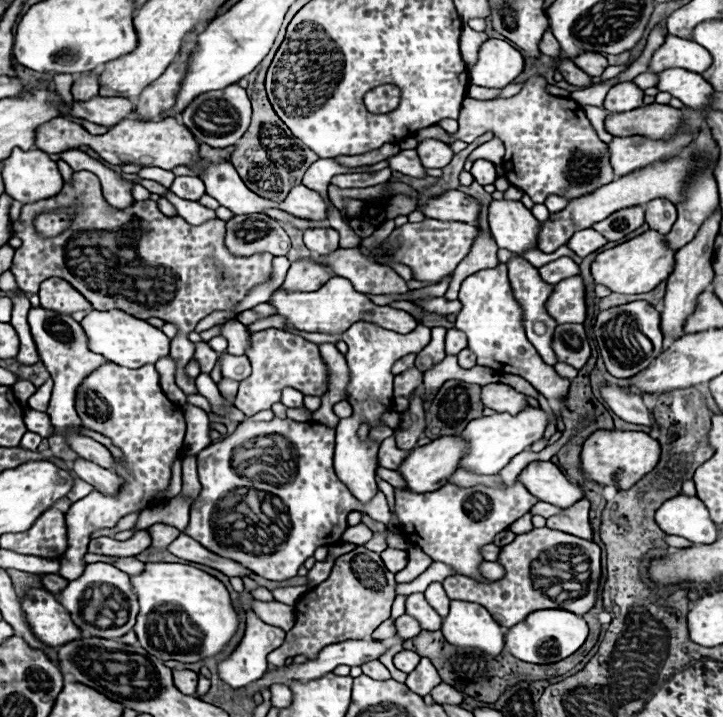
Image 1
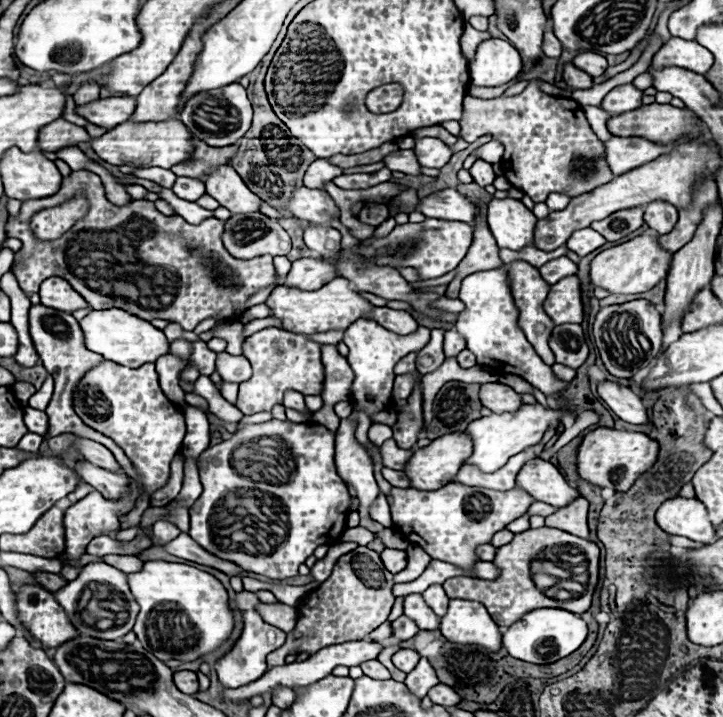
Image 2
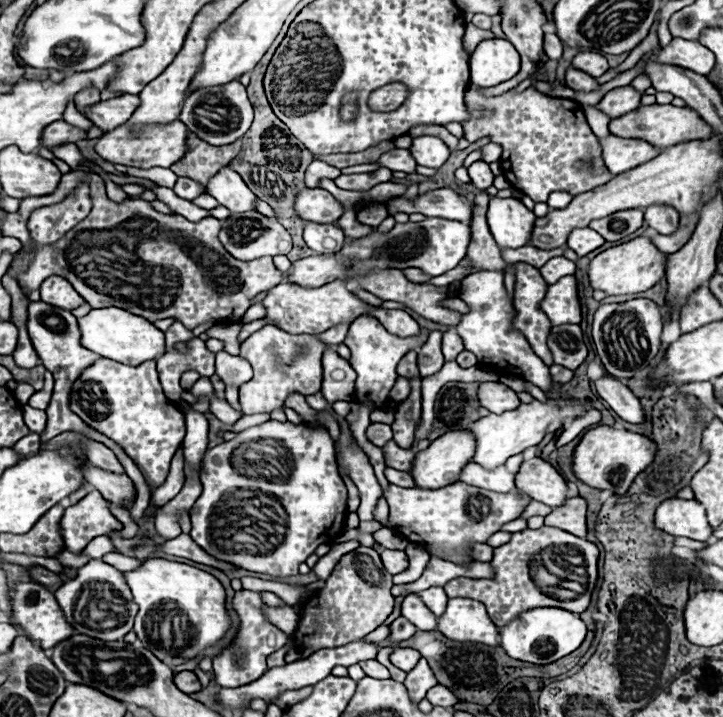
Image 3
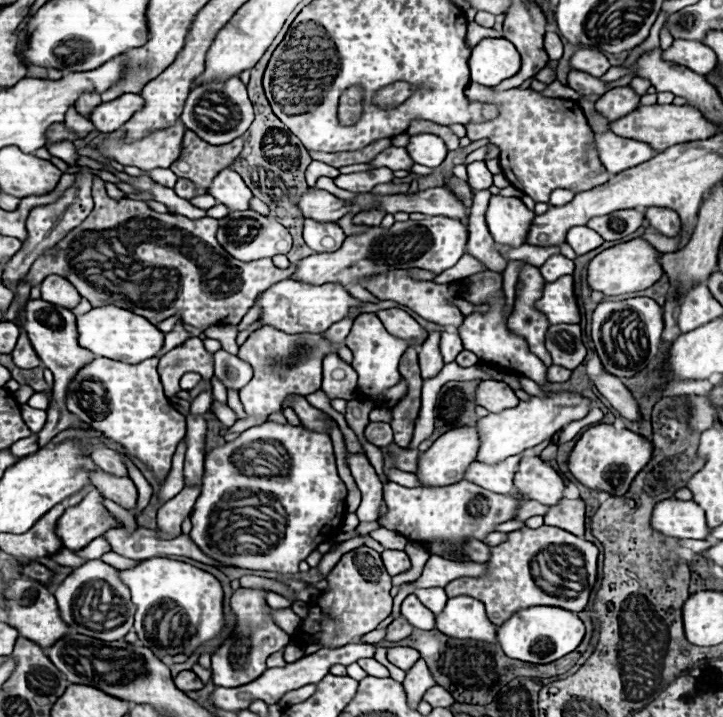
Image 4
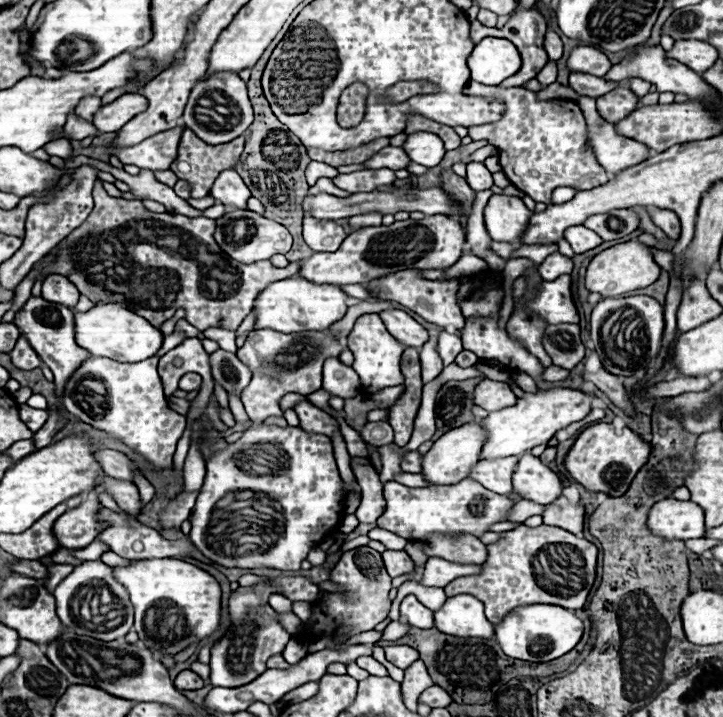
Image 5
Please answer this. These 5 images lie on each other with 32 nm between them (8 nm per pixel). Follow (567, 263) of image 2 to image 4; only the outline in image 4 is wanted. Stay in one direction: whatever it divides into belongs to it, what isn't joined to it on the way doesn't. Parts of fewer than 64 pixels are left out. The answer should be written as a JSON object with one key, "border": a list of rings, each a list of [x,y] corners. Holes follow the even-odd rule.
{"border":[[[556,254],[556,256],[550,256],[538,270],[540,270],[540,274],[546,282],[554,282],[560,276],[572,274],[574,272],[574,262],[564,258],[562,254]]]}

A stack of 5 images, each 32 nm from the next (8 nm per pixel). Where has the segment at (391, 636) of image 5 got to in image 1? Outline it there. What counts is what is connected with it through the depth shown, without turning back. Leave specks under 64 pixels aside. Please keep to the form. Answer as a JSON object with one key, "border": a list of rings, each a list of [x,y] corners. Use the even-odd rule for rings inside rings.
{"border":[[[402,614],[400,618],[396,618],[394,626],[396,626],[396,636],[402,638],[402,640],[408,640],[408,638],[420,634],[420,628],[416,626],[416,620],[408,618],[406,614]]]}

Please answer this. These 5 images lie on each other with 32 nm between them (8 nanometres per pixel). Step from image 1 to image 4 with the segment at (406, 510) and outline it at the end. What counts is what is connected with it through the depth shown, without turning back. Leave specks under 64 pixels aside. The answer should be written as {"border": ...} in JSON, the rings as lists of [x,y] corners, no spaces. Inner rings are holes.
{"border":[[[468,480],[436,488],[406,488],[396,482],[388,482],[384,486],[384,500],[388,512],[378,518],[382,528],[398,532],[414,542],[448,540],[452,544],[462,542],[464,538],[482,540],[486,534],[494,532],[496,524],[512,520],[512,514],[520,504],[520,500],[510,494],[492,494]]]}

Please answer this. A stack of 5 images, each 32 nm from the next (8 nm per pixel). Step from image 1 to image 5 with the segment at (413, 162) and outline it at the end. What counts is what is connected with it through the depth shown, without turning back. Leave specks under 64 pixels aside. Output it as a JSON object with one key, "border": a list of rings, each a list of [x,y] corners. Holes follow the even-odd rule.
{"border":[[[386,146],[384,150],[376,152],[372,158],[364,162],[368,170],[380,170],[380,168],[390,168],[390,170],[402,170],[408,166],[408,156],[400,146]]]}

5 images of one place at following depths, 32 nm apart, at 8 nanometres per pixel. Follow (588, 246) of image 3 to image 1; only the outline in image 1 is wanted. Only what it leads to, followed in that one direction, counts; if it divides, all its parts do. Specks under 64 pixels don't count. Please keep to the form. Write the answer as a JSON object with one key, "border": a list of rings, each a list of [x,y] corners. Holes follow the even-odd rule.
{"border":[[[588,228],[588,230],[578,230],[570,240],[568,240],[568,248],[574,250],[580,258],[592,254],[594,250],[598,250],[600,246],[604,246],[608,240],[604,240],[600,234],[596,234],[596,230]]]}

